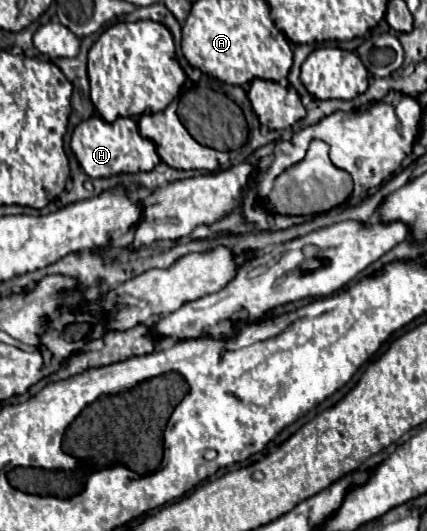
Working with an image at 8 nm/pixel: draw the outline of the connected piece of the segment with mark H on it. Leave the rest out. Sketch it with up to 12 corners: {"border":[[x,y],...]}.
{"border":[[92,116],[72,146],[90,178],[150,172],[154,142],[132,118]]}

